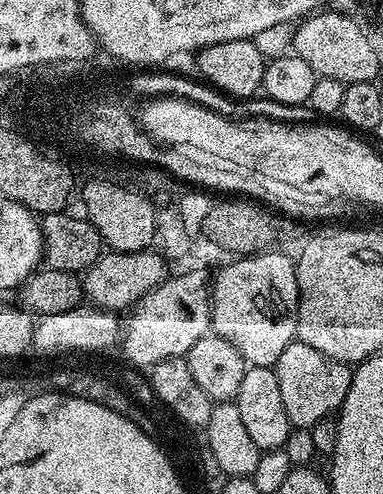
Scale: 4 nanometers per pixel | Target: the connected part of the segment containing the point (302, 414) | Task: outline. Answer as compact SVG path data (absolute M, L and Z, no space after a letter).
M298 340L286 346L273 369L277 384L280 385L285 414L289 417L292 427L299 430L310 429L338 411L343 405L344 396L348 394L353 373L346 363L333 361L323 352L318 352Z

